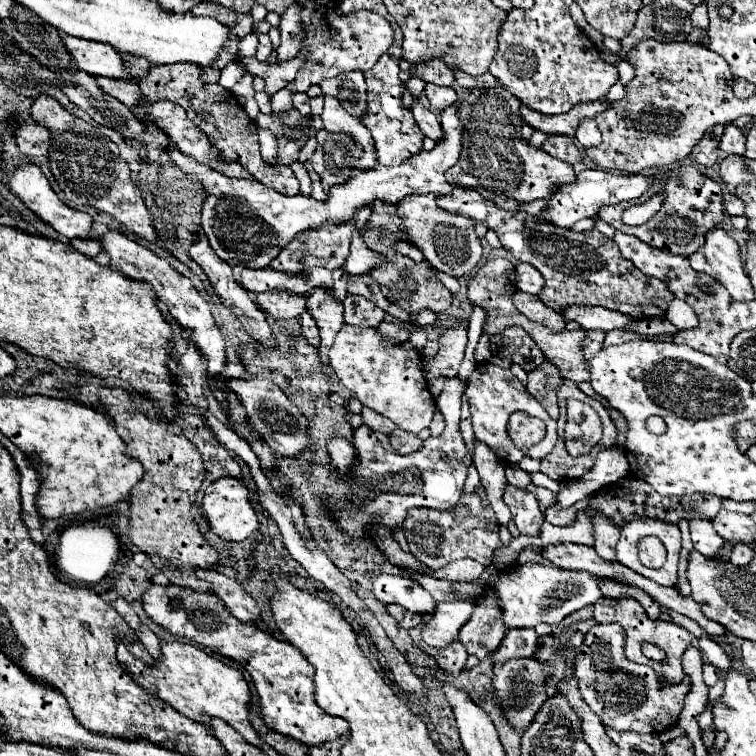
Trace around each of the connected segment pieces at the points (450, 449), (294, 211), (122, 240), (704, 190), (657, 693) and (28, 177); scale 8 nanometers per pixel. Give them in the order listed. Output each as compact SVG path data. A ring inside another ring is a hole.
M445 378L445 388L437 396L437 408L445 416L445 430L437 438L427 438L423 446L411 456L401 456L397 452L385 450L377 440L375 432L363 424L353 430L355 464L347 474L331 476L329 468L319 466L315 462L307 466L305 478L313 490L313 496L321 498L331 518L339 524L347 538L363 538L377 544L373 524L381 524L389 530L395 530L403 524L409 508L455 508L455 504L459 502L459 494L463 492L467 468L471 464L471 456L459 432L463 392L465 384L459 378Z
M451 104L441 112L441 128L443 128L443 138L441 142L435 144L433 150L429 152L419 152L405 160L401 166L387 168L377 164L369 172L361 172L353 176L347 184L335 186L329 192L329 198L325 202L313 200L309 196L283 196L255 180L245 180L245 178L229 178L221 172L215 172L207 164L197 162L191 156L185 156L173 140L169 140L167 154L173 164L177 164L183 172L195 176L203 190L205 190L205 202L203 202L203 230L209 238L211 248L215 254L225 260L231 266L245 266L245 268L267 268L269 262L293 240L295 234L309 230L309 228L319 228L321 224L339 224L349 220L351 216L357 214L359 208L373 204L375 200L381 200L385 204L399 204L403 198L411 194L447 194L453 192L451 186L445 180L445 172L459 160L461 156L461 134L463 134L463 124L457 116L459 106Z
M111 230L101 236L101 246L107 250L111 256L111 268L121 270L129 278L137 278L141 282L147 282L155 288L155 296L159 302L163 302L169 310L169 314L183 326L193 330L195 342L199 344L199 350L207 362L209 372L221 372L225 368L225 338L221 336L219 328L215 328L215 320L211 316L209 304L199 296L195 286L191 284L189 278L181 276L177 270L171 268L171 264L159 256L155 256L149 248L125 238L121 232Z
M681 166L670 170L667 174L657 173L654 175L659 177L652 184L647 193L642 197L621 202L616 205L609 205L607 208L601 208L599 218L607 224L611 224L617 232L623 234L631 234L635 238L639 238L641 242L645 242L651 248L663 250L667 254L675 254L675 256L685 256L689 258L693 252L697 252L697 248L705 242L705 234L719 228L723 224L723 194L721 194L721 186L707 178L705 174L701 174L695 166ZM664 191L664 202L657 214L641 226L627 226L621 222L621 214L626 207L632 205L632 202L642 202L649 199L652 195L662 193Z
M593 624L585 634L585 640L575 658L575 676L579 680L579 692L589 708L601 718L603 726L617 732L651 732L659 734L677 722L687 686L691 678L683 676L679 686L661 686L661 680L649 666L641 666L623 658L625 630L619 624Z
M23 164L19 166L13 174L11 174L11 180L9 180L9 186L11 190L15 192L15 196L35 214L39 216L39 220L43 220L45 224L49 224L51 228L55 228L61 236L65 238L81 238L81 240L89 240L93 238L91 236L91 216L87 212L79 212L79 210L73 210L69 208L67 204L63 204L57 194L53 192L53 188L49 186L49 180L43 176L41 168L35 166L35 164Z

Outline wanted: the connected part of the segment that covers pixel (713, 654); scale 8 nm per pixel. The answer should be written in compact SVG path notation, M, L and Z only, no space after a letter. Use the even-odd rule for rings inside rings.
M701 638L701 640L699 640L699 650L703 652L705 660L707 660L709 664L713 664L715 668L719 668L719 670L723 670L723 672L731 670L731 660L727 658L727 654L725 654L713 640Z

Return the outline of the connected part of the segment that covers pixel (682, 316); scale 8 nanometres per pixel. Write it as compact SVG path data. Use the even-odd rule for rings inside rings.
M675 298L671 302L671 308L667 310L667 316L665 316L671 324L675 324L679 330L685 330L685 328L695 328L697 326L697 316L695 312L689 308L689 304L685 304L683 300Z

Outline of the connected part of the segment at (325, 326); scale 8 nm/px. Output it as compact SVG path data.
M319 288L307 292L307 312L313 316L319 328L319 358L323 366L329 366L329 348L335 342L337 332L343 326L343 304L333 298L331 292L319 292Z

